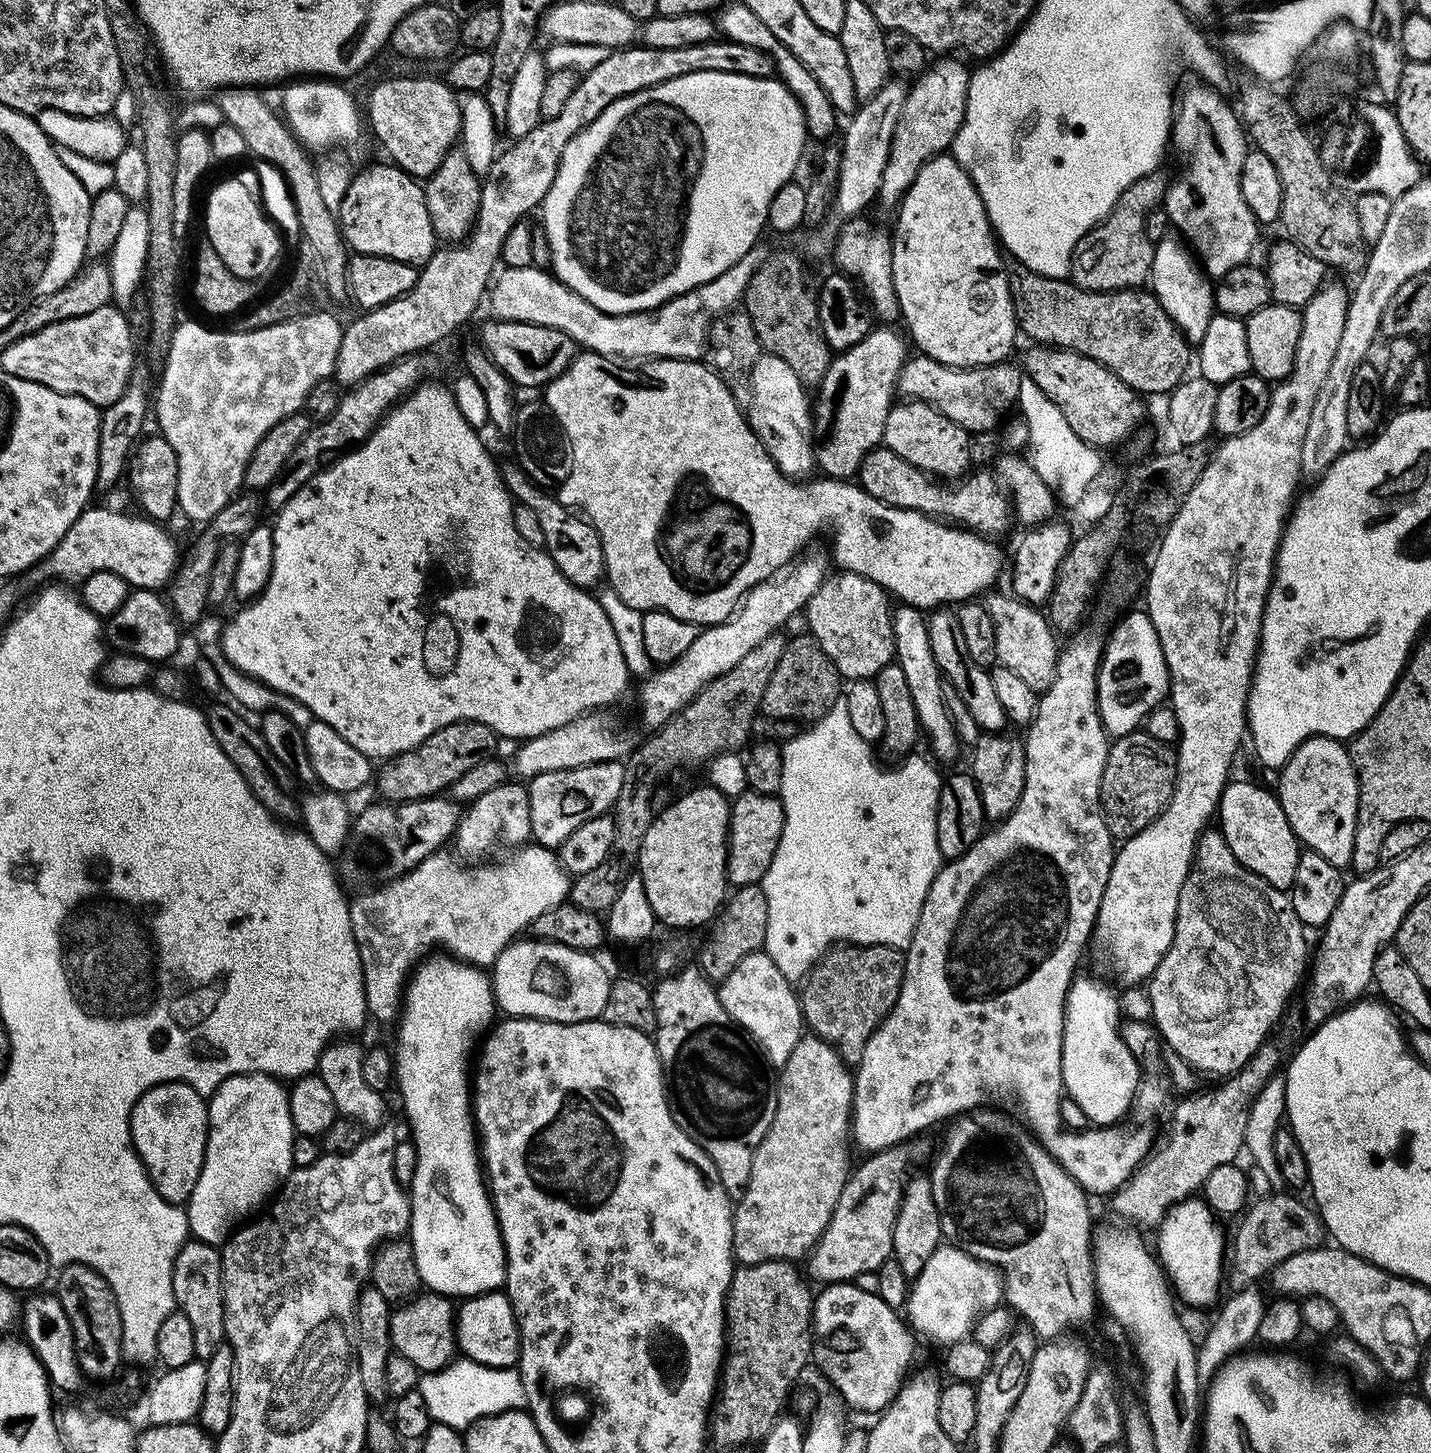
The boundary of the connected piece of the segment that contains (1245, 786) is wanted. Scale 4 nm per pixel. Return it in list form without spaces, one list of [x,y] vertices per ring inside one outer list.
[[[1235,780],[1225,784],[1218,809],[1218,830],[1224,835],[1226,846],[1230,846],[1234,858],[1246,870],[1258,874],[1258,878],[1266,878],[1270,886],[1291,889],[1302,845],[1294,830],[1290,830],[1290,822],[1286,822],[1277,793],[1267,792],[1262,785],[1248,780]]]

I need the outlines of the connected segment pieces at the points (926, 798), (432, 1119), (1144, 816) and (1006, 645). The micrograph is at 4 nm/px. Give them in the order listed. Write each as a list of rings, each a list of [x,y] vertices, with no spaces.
[[[836,700],[809,732],[783,741],[780,750],[782,786],[778,795],[784,803],[784,829],[774,862],[762,881],[768,911],[763,951],[793,982],[803,981],[833,946],[885,944],[907,950],[918,914],[922,914],[922,902],[942,867],[936,821],[942,775],[937,765],[909,754],[893,772],[883,768],[856,729],[846,700]]]
[[[432,954],[421,960],[408,977],[398,1023],[395,1025],[394,1084],[397,1089],[400,1087],[404,1116],[412,1127],[410,1139],[416,1148],[416,1169],[410,1185],[410,1243],[421,1285],[429,1292],[438,1292],[449,1298],[467,1298],[495,1292],[506,1280],[504,1243],[482,1167],[478,1133],[472,1114],[470,1064],[468,1068],[468,1059],[472,1056],[476,1039],[478,1044],[481,1037],[493,1027],[497,1016],[496,998],[492,995],[492,982],[487,971],[474,964],[465,964],[455,956]]]
[[[1137,730],[1115,737],[1109,743],[1106,766],[1100,783],[1100,810],[1114,838],[1138,834],[1164,812],[1176,785],[1176,754],[1173,745],[1158,742],[1150,734]]]
[[[992,590],[983,597],[982,603],[984,609],[990,614],[990,618],[994,618],[994,640],[996,642],[996,659],[999,664],[1006,666],[1010,670],[1014,670],[1014,674],[1019,674],[1030,686],[1030,690],[1034,690],[1038,694],[1045,692],[1050,686],[1050,682],[1054,682],[1054,670],[1056,669],[1056,660],[1060,657],[1061,649],[1056,648],[1057,633],[1054,631],[1047,615],[1039,607],[1033,606],[1025,602],[1025,600],[1017,600],[1011,594],[1005,594]]]

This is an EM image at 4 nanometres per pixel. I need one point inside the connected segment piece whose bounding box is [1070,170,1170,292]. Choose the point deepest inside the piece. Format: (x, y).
(1115, 254)

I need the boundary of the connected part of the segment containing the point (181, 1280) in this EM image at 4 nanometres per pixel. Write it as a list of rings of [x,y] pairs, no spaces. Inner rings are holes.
[[[195,1238],[185,1240],[184,1245],[178,1250],[178,1258],[174,1258],[172,1285],[176,1308],[182,1314],[186,1314],[190,1326],[194,1326],[196,1359],[206,1362],[214,1354],[214,1350],[218,1350],[226,1340],[224,1334],[224,1262],[221,1249],[217,1245],[207,1244]]]

